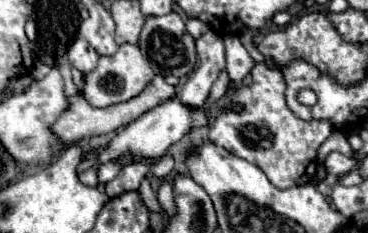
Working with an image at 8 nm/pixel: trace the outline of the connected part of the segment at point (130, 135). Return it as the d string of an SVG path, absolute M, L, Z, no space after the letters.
M171 98L171 100L155 106L153 110L145 112L141 118L137 118L135 122L131 122L127 128L123 128L109 142L107 148L103 148L99 152L91 152L79 164L79 172L87 170L87 168L97 168L99 164L115 160L123 152L131 152L135 158L161 158L171 144L175 144L175 142L179 142L183 138L183 134L189 134L191 130L197 130L197 128L205 128L209 124L211 124L211 118L207 116L205 108L189 108L187 104L181 104L179 98Z

